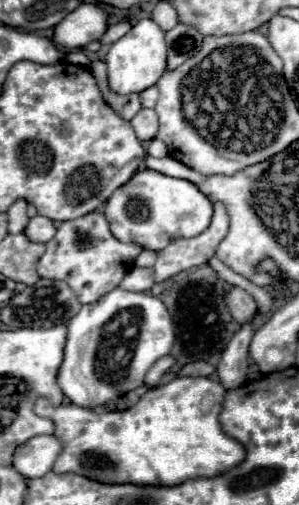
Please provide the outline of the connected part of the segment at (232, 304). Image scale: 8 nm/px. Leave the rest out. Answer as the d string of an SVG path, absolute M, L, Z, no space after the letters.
M231 286L225 294L225 302L227 302L227 310L229 314L239 322L247 322L249 318L253 318L257 314L257 302L253 300L251 294L247 294L243 288L239 286Z

